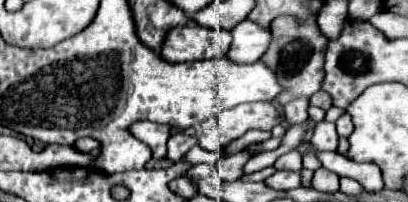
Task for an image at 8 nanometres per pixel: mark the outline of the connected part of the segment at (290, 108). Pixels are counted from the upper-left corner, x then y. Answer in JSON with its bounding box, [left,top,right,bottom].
[283,98,309,126]

